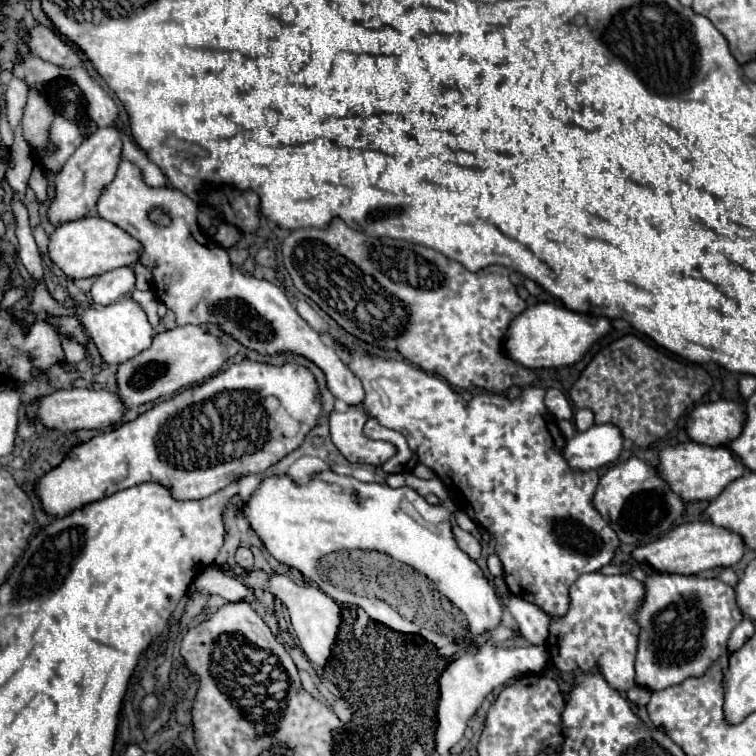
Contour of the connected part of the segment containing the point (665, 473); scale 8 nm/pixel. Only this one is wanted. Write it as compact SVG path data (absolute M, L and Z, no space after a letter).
M686 442L686 444L678 444L674 448L666 448L660 452L660 466L658 466L660 474L664 480L668 480L668 484L672 486L672 490L686 502L692 500L714 500L730 482L738 480L746 468L742 464L742 460L726 446L704 446L704 444L696 444L696 442Z

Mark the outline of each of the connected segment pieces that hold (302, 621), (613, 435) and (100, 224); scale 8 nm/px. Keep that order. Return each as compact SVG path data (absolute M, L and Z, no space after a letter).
M258 570L258 572L246 574L242 580L252 588L270 590L274 596L278 596L284 602L284 606L290 612L290 620L293 631L296 632L296 638L298 638L298 646L304 650L304 654L308 656L308 660L312 664L324 666L330 656L330 650L332 650L332 644L334 644L334 638L338 632L338 624L340 624L338 604L328 594L314 588L314 584L296 584L294 580L290 580L288 576L282 576L282 574L266 576L266 572Z
M614 424L592 426L566 440L564 458L576 472L598 470L614 462L622 452L622 436Z
M92 216L92 218L82 218L58 226L50 236L48 250L52 262L60 266L68 278L90 278L110 272L114 268L132 266L140 258L142 244L136 238L128 236L128 232L124 232L116 224L100 216Z

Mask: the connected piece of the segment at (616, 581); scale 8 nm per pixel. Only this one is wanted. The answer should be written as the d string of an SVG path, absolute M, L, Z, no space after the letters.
M602 572L584 574L570 586L570 610L564 618L554 618L550 622L550 636L546 640L546 648L550 652L552 664L562 672L576 672L576 670L590 670L590 666L598 664L608 684L620 692L630 690L634 682L634 658L636 658L636 644L640 626L636 624L636 612L644 602L644 584L630 574L606 576Z

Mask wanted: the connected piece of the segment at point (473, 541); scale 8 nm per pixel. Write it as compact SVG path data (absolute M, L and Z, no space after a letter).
M454 526L454 536L456 536L456 540L458 540L458 546L460 546L472 560L478 560L478 558L480 558L480 554L482 554L482 544L480 544L480 540L478 540L476 536L464 532L464 530L458 528L458 526Z

